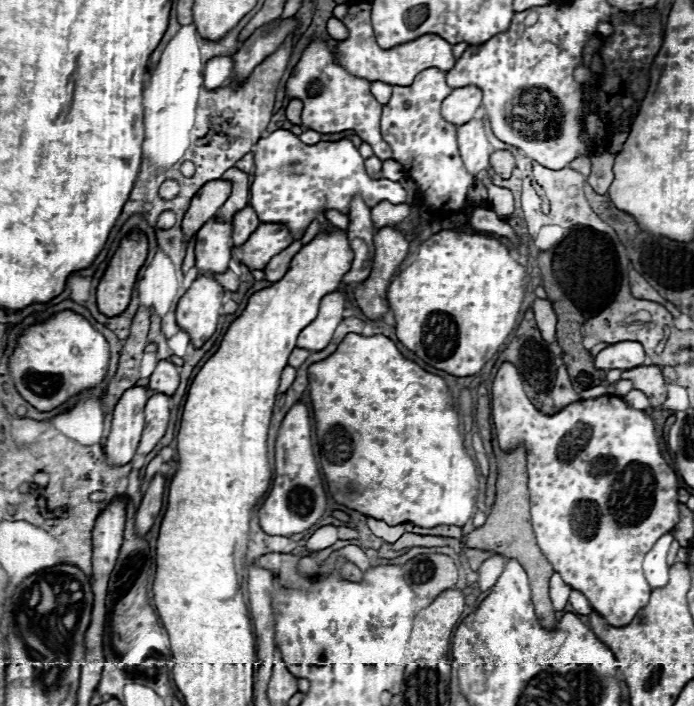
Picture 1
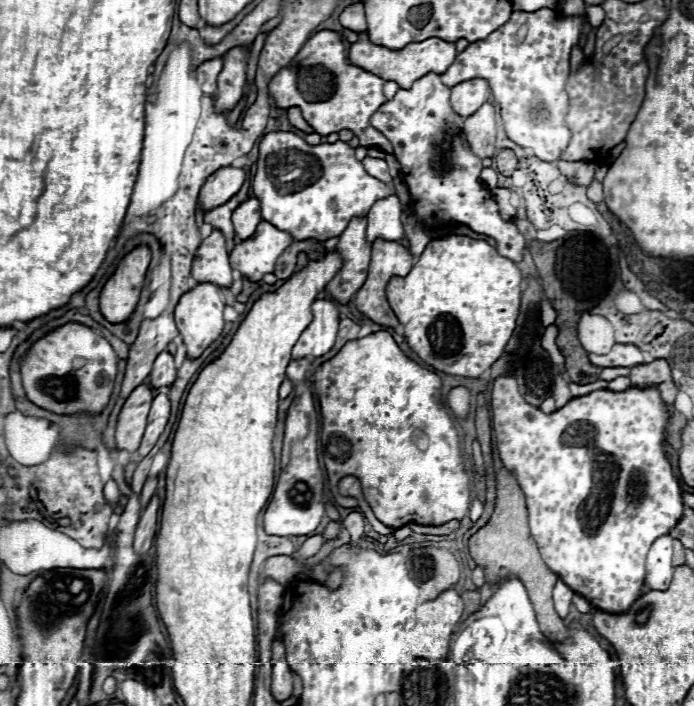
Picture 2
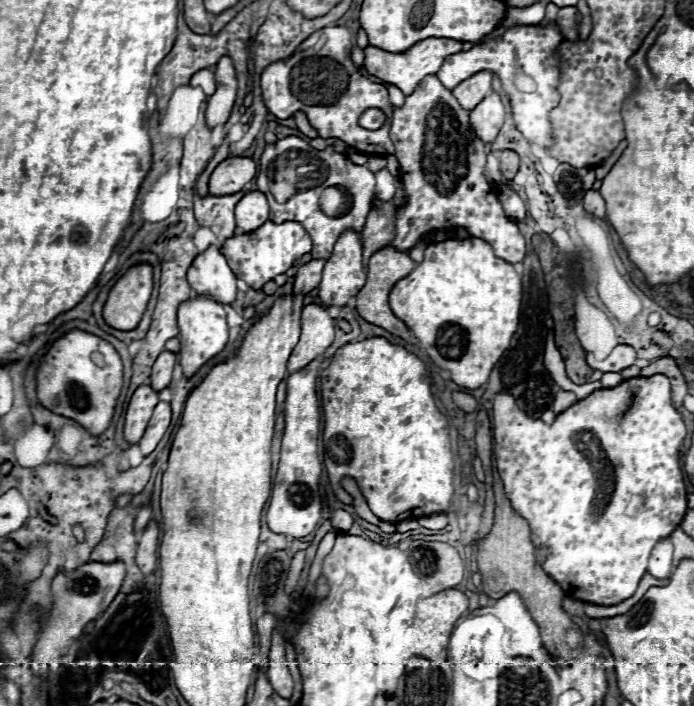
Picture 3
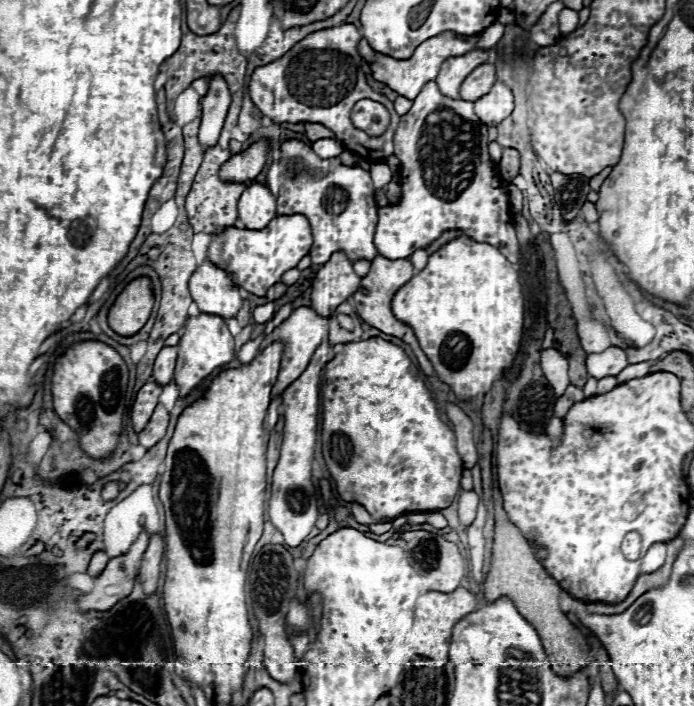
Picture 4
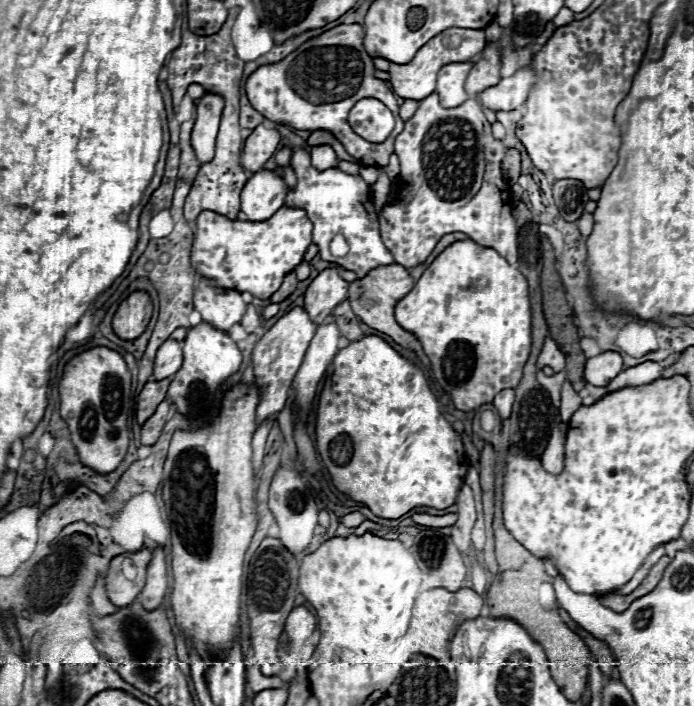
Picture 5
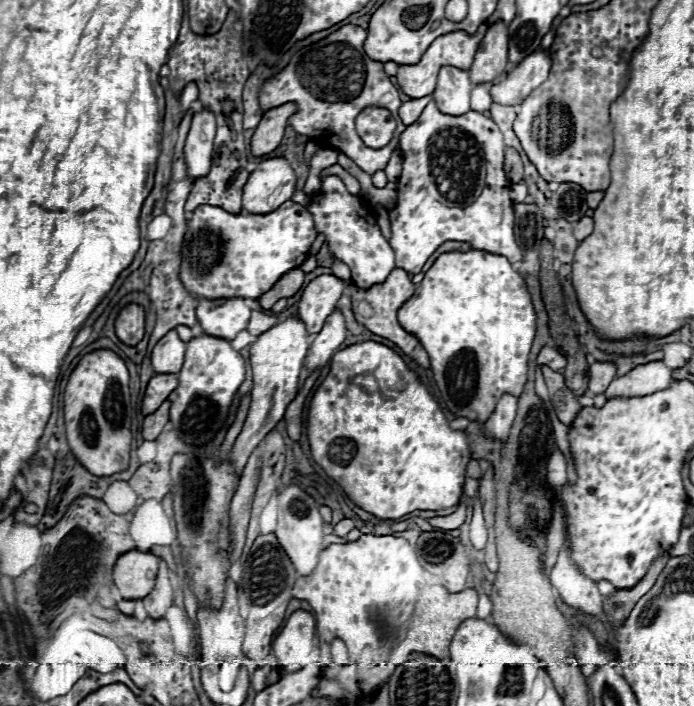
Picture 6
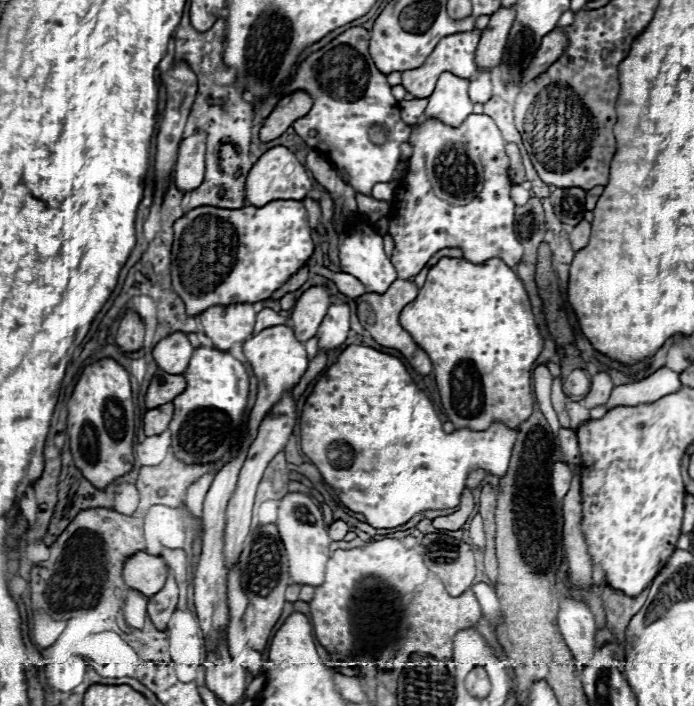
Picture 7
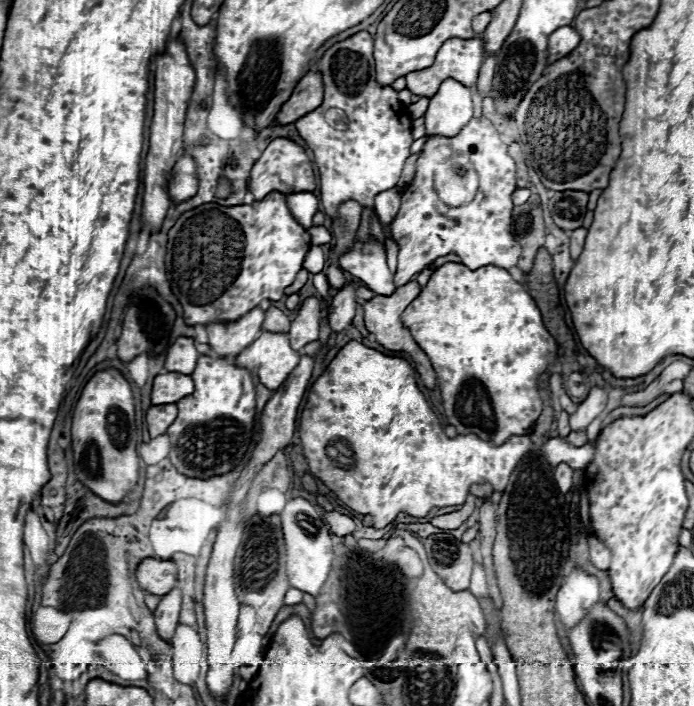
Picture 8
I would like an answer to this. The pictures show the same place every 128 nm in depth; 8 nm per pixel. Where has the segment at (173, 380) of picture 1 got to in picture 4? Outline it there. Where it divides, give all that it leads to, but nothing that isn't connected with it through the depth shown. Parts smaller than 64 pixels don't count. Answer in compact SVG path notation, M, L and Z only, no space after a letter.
M164 346L156 358L154 364L154 372L152 372L152 380L156 384L166 386L172 376L174 376L174 366L176 366L176 356L178 356L178 348L176 346Z

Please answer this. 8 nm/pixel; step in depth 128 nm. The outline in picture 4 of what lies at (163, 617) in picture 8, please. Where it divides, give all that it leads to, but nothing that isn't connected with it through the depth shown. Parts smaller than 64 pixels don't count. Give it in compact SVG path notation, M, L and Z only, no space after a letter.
M150 536L150 544L148 544L148 550L146 550L146 554L142 558L142 566L140 566L140 582L142 582L146 594L154 594L158 588L162 556L164 556L162 536Z

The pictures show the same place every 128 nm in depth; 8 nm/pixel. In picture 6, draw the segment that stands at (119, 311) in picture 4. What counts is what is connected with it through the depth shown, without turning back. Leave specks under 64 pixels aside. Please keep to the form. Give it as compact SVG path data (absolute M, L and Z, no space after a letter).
M128 304L116 318L116 336L126 346L136 346L144 336L144 310L138 304Z

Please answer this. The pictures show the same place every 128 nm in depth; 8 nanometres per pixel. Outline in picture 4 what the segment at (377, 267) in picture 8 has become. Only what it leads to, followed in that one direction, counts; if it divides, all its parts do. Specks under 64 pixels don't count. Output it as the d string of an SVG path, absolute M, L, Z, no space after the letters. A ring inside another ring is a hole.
M286 140L282 144L282 160L278 164L272 164L268 170L268 180L266 186L270 192L276 196L276 214L304 214L310 220L312 226L313 245L310 250L312 264L326 264L334 252L344 252L352 262L358 260L368 260L372 262L378 256L378 250L374 246L374 228L378 222L378 204L374 200L374 186L372 178L368 172L364 172L358 166L342 166L338 158L328 158L320 160L308 144L302 140ZM336 194L342 194L344 200L340 212L332 212L332 202L330 196L334 198Z

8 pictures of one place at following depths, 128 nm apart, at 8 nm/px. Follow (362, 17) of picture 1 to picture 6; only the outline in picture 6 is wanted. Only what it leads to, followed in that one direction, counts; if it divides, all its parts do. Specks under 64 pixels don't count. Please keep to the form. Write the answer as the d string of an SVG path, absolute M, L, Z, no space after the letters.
M482 24L476 34L466 34L466 32L450 32L450 34L444 34L444 36L438 36L430 48L424 52L422 60L418 64L412 64L412 66L400 66L398 68L398 88L408 94L410 98L422 98L422 96L430 96L436 88L436 76L440 72L442 66L454 66L454 68L460 68L460 70L470 70L472 66L472 60L474 60L474 54L486 34L488 26Z

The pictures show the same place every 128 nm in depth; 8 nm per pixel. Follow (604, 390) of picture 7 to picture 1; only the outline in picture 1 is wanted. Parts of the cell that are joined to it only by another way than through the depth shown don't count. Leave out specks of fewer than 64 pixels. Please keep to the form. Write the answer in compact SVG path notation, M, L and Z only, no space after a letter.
M616 342L606 346L604 350L598 352L598 356L594 358L596 368L600 370L630 370L636 366L644 364L644 348L638 342Z

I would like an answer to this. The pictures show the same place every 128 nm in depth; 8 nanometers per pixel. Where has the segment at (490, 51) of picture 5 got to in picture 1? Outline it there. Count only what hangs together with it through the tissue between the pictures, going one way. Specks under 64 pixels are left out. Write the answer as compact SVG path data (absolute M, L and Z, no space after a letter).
M476 86L454 88L452 94L442 102L442 116L444 116L444 120L460 126L474 118L480 104L482 104L480 88L476 88Z

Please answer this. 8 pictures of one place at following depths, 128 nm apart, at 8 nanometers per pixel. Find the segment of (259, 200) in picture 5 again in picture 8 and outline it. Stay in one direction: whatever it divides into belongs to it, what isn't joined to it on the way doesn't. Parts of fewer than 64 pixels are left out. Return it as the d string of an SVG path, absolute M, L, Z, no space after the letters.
M274 138L268 148L262 152L262 156L256 160L248 188L254 194L256 200L262 200L268 192L282 192L282 194L292 194L292 192L314 192L316 190L316 178L312 172L310 158L302 146L288 138Z

